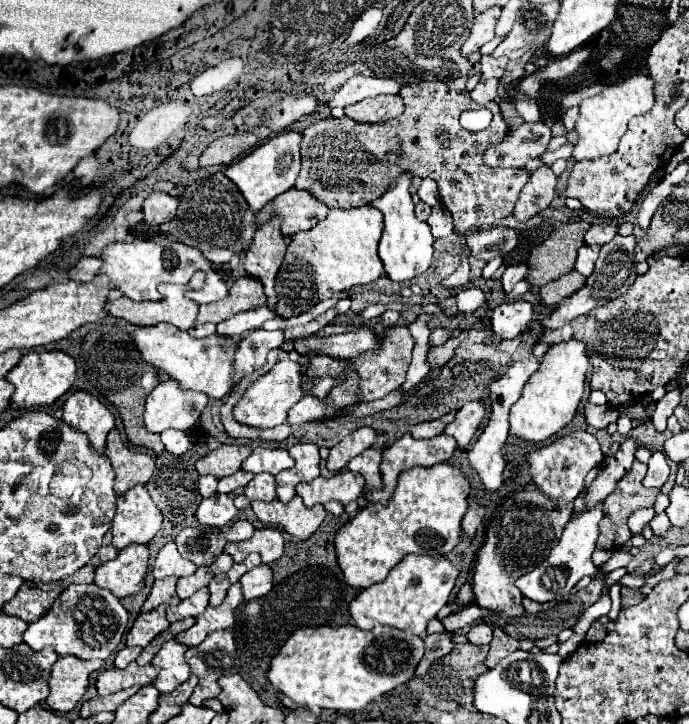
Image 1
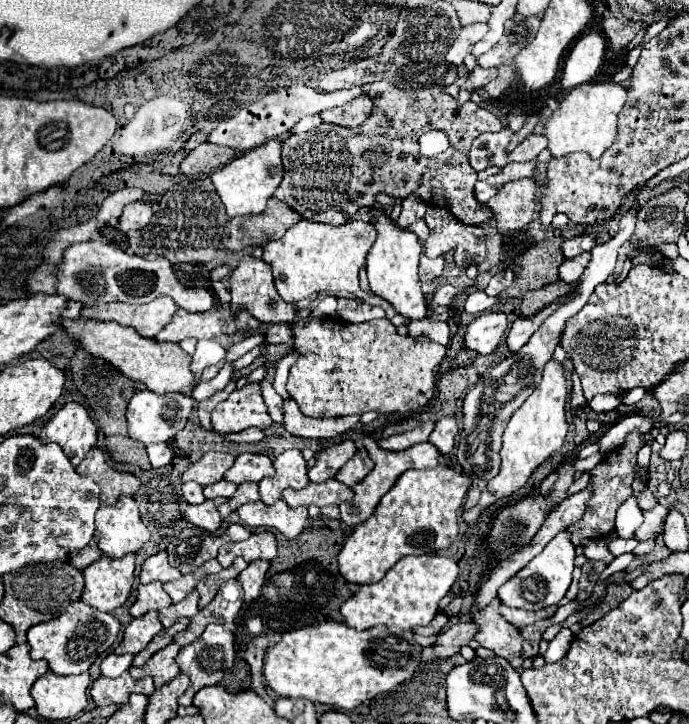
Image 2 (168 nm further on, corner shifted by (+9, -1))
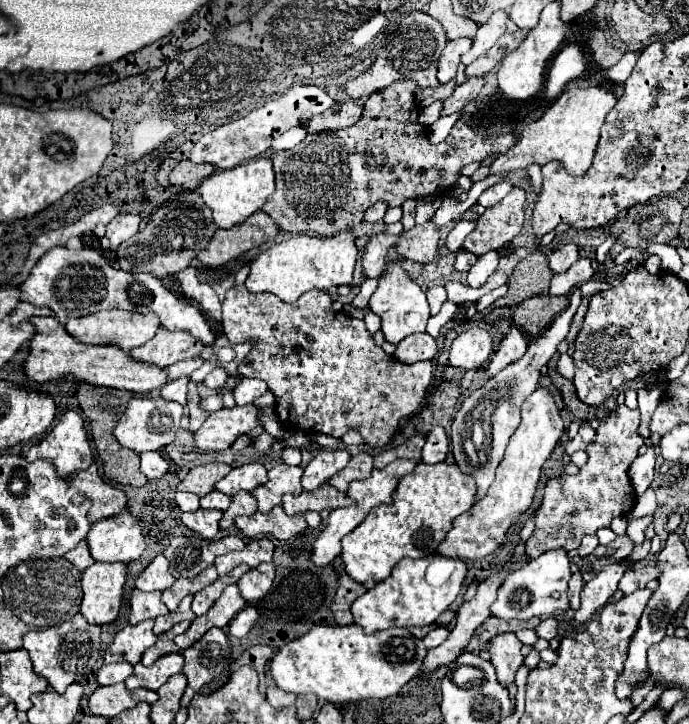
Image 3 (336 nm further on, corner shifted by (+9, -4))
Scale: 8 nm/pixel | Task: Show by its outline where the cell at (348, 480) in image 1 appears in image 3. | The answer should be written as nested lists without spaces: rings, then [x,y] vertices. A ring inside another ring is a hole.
[[[323,483],[315,491],[303,491],[299,497],[285,495],[281,507],[287,511],[287,515],[305,513],[305,511],[323,511],[323,509],[337,509],[337,507],[349,507],[353,505],[353,499],[347,497],[347,493],[337,491],[329,483]]]

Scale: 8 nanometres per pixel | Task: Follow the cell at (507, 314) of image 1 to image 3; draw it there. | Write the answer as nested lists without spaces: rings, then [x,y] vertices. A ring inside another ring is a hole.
[[[473,327],[461,333],[449,353],[449,365],[451,367],[461,367],[461,369],[481,369],[489,357],[493,355],[493,343],[491,335],[485,329]]]

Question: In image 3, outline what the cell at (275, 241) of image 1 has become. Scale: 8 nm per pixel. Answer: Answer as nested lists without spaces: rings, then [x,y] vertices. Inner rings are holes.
[[[245,285],[231,287],[223,301],[223,333],[231,343],[253,341],[255,347],[237,365],[237,371],[241,377],[257,377],[267,383],[269,391],[275,395],[275,415],[285,431],[341,437],[355,429],[361,433],[367,445],[383,447],[389,443],[403,417],[423,409],[427,401],[427,389],[433,381],[433,363],[419,361],[407,365],[389,357],[381,347],[375,345],[373,335],[365,329],[363,319],[349,317],[341,311],[337,313],[331,305],[331,295],[321,289],[303,293],[295,303],[283,303],[271,293],[255,295],[247,293]]]

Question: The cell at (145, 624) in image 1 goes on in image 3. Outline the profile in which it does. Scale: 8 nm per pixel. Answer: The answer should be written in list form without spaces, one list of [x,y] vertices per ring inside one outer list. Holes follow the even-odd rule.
[[[143,621],[139,625],[125,625],[105,649],[105,663],[127,661],[131,665],[141,661],[145,649],[155,645],[157,635],[153,633],[153,621]]]

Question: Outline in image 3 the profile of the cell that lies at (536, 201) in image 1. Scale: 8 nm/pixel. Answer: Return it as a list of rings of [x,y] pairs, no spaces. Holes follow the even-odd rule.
[[[513,187],[505,199],[479,217],[475,231],[465,237],[463,249],[473,255],[483,255],[507,245],[523,227],[523,205],[525,191]]]

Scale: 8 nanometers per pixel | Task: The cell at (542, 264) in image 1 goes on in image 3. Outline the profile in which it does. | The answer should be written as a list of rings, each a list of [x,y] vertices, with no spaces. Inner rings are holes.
[[[541,251],[529,253],[517,267],[513,269],[513,275],[509,279],[509,291],[501,299],[493,303],[493,307],[515,307],[521,301],[535,297],[535,295],[547,295],[549,281],[553,273],[547,265],[547,255]]]

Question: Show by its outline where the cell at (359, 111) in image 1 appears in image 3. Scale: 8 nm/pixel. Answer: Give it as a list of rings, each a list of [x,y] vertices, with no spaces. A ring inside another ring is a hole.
[[[353,99],[343,101],[339,107],[331,107],[329,111],[309,119],[305,123],[305,131],[317,133],[317,131],[337,131],[337,129],[351,127],[359,121],[361,111],[363,109],[361,109],[361,105],[357,105],[357,101],[353,101]]]

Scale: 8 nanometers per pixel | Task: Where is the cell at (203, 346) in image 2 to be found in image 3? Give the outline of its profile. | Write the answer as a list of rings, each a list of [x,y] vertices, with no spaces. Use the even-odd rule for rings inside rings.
[[[183,377],[183,379],[177,379],[177,381],[171,381],[167,383],[163,389],[161,389],[161,397],[167,399],[167,401],[175,401],[179,405],[187,405],[187,383],[189,383],[189,377]]]

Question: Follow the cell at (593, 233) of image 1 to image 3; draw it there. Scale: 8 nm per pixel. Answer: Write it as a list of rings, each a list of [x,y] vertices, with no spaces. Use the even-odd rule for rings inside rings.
[[[573,243],[563,245],[561,249],[549,253],[549,269],[553,273],[563,273],[567,271],[575,261],[579,259],[579,247]]]

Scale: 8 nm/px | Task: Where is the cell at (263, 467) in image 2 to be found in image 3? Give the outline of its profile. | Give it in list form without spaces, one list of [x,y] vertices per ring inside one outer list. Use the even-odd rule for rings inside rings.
[[[249,463],[231,469],[221,481],[217,481],[215,489],[233,497],[239,491],[253,491],[267,483],[267,469],[261,463]]]

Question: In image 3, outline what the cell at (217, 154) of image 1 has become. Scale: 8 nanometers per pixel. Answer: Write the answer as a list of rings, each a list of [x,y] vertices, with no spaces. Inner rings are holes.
[[[183,159],[169,173],[169,183],[171,185],[179,185],[183,189],[195,189],[205,177],[213,175],[213,171],[215,169],[211,165],[191,165],[191,161]]]

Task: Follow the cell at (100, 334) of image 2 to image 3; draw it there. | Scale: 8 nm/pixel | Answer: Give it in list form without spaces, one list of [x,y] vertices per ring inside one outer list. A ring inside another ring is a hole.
[[[29,317],[29,323],[35,325],[35,335],[29,341],[29,355],[21,365],[31,381],[59,381],[71,375],[73,381],[83,381],[95,387],[125,389],[141,395],[159,391],[169,381],[163,369],[155,369],[153,365],[139,365],[137,361],[131,361],[131,357],[127,357],[127,351],[115,349],[115,345],[93,347],[75,341],[69,333],[65,333],[63,325],[55,321],[55,317]]]

